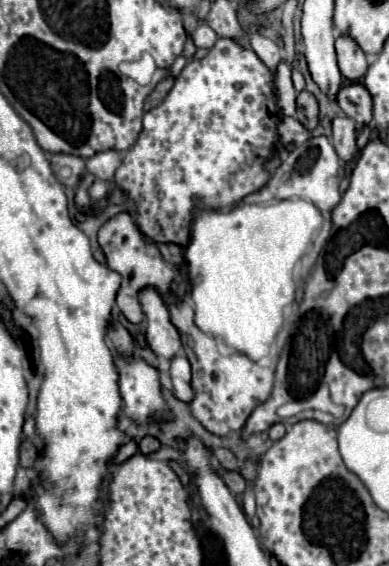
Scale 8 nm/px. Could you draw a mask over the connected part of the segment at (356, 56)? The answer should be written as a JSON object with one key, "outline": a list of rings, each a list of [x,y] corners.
{"outline":[[[338,36],[336,38],[336,54],[338,54],[338,66],[346,80],[356,82],[366,74],[368,62],[362,48],[356,44],[352,36]]]}

